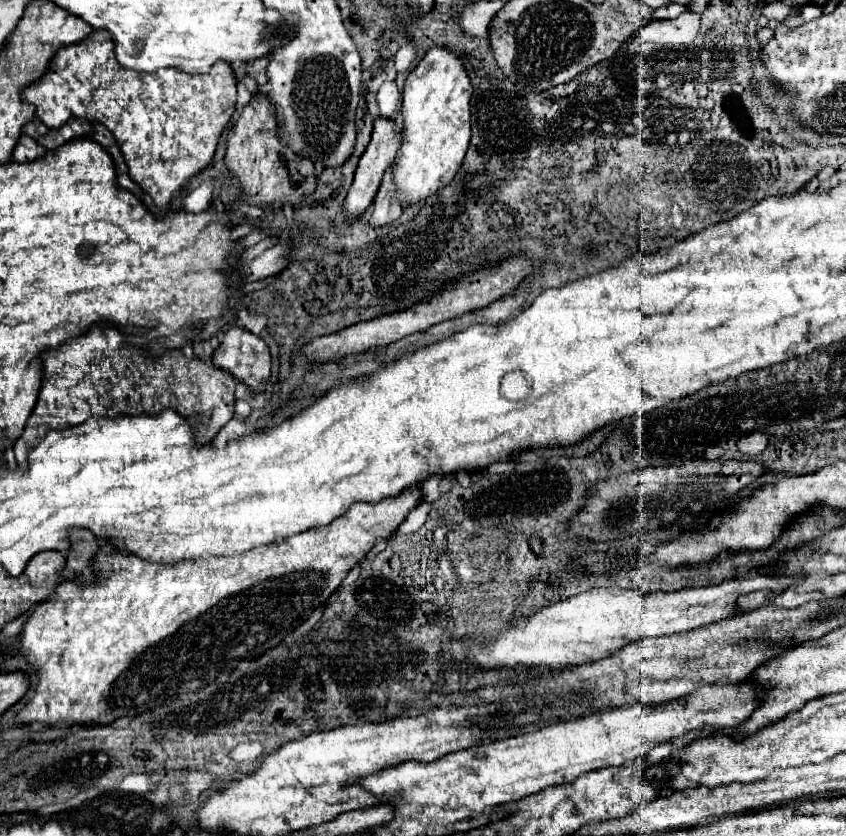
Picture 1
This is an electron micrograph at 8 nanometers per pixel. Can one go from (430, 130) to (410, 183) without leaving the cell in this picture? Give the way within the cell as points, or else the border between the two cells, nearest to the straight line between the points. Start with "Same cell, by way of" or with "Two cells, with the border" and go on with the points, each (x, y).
Same cell, by way of (411, 168)

